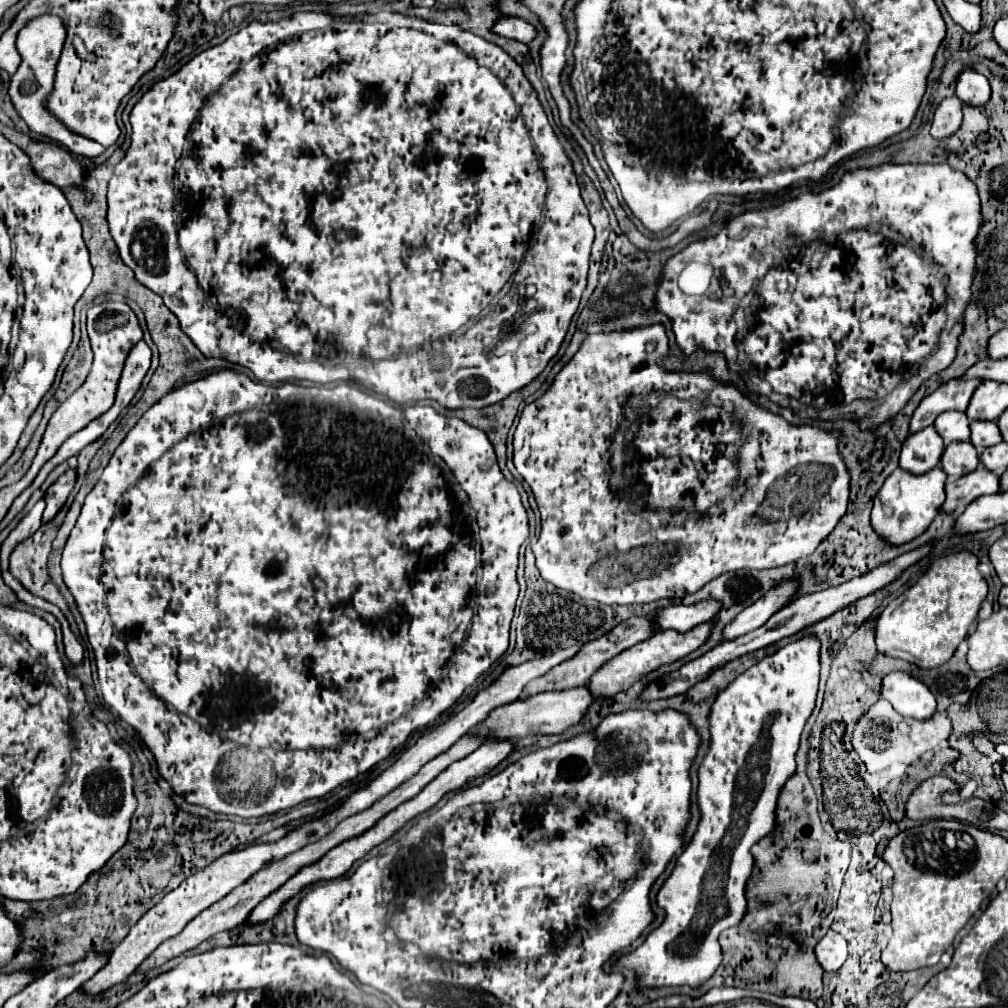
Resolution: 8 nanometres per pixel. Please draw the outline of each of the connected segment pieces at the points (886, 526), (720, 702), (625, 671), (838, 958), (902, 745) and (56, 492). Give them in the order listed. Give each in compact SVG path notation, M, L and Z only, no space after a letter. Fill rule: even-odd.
M939 465L923 475L915 475L905 469L895 469L881 487L881 493L877 493L877 501L871 513L873 529L877 529L877 533L883 533L883 537L889 537L889 543L893 545L901 545L919 537L939 515L945 503L945 479L947 475Z
M815 635L793 641L775 655L765 657L741 673L713 703L713 713L709 717L711 749L699 767L697 803L701 809L701 823L691 843L681 853L671 877L663 883L657 895L657 903L665 909L667 917L657 929L649 933L641 947L623 955L617 963L635 969L641 987L699 987L715 973L717 965L721 963L721 947L717 937L723 929L737 925L747 909L745 881L753 869L753 857L749 849L761 837L773 831L777 795L789 775L795 771L795 751L799 747L799 737L817 697L819 651L821 641Z
M701 623L685 633L679 633L679 631L673 631L673 629L667 629L667 631L659 631L655 633L651 639L647 641L641 641L639 645L633 645L631 649L619 653L617 657L613 657L611 661L607 661L589 681L589 685L593 685L593 689L597 689L597 693L601 693L601 697L613 697L621 691L627 691L633 683L641 681L645 675L649 675L651 671L663 667L663 665L671 665L675 661L679 661L681 657L697 651L699 647L703 647L707 643L707 639L711 637L711 629L713 625L711 623Z
M829 931L817 943L815 955L817 955L817 961L821 963L821 967L825 971L837 971L837 969L841 969L841 965L847 959L847 941L839 933Z
M879 699L877 705L873 705L863 717L859 717L853 735L851 735L851 745L857 757L863 761L869 773L887 769L895 759L909 765L917 761L919 755L925 751L935 749L941 741L945 741L951 735L951 719L945 713L935 713L933 717L925 721L917 719L907 719L899 715L885 699ZM929 737L929 741L925 741Z
M69 469L47 489L47 493L45 493L47 507L45 507L45 513L43 513L43 521L51 521L57 515L57 511L65 505L69 493L73 491L75 481L77 481L77 471Z

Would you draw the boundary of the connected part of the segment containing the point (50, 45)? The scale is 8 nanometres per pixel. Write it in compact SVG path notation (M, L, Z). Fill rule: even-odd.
M41 15L31 19L17 35L17 51L23 57L17 73L11 77L11 85L9 85L9 97L17 109L17 113L21 115L21 119L27 123L27 127L43 137L49 137L57 143L61 143L63 147L67 147L71 153L75 155L83 155L83 157L97 157L105 151L105 147L97 145L95 141L89 141L87 137L69 133L65 129L65 125L61 125L51 113L47 113L47 109L43 107L45 97L51 93L53 89L53 77L55 77L55 65L59 61L61 55L61 47L65 43L65 25L61 23L59 17L55 15Z

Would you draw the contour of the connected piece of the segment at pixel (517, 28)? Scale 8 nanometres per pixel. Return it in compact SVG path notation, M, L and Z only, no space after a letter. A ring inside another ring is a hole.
M503 17L501 21L497 21L497 25L493 29L495 29L495 33L499 33L503 37L517 39L521 43L531 43L537 37L537 29L531 23L517 19L517 17Z

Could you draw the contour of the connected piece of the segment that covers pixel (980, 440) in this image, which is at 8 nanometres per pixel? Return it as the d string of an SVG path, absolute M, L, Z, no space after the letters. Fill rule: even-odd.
M971 421L971 443L981 451L1001 441L1001 431L993 421Z

